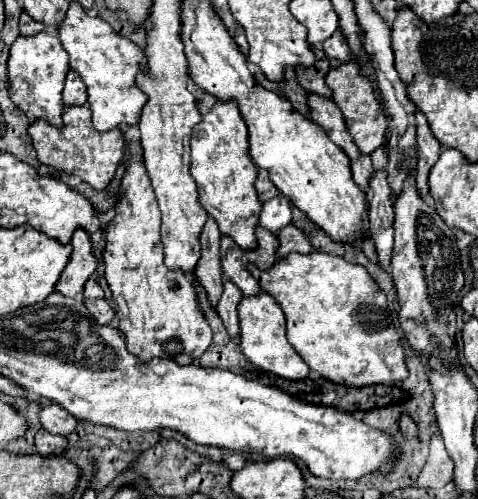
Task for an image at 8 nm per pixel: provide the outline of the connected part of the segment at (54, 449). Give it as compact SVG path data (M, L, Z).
M44 428L36 434L36 450L40 456L58 456L66 450L66 446L68 446L68 440L64 436L50 434Z

